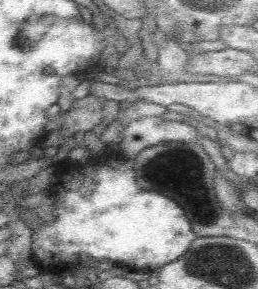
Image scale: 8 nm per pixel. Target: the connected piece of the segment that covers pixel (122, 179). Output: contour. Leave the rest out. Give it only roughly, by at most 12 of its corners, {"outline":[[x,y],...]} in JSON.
{"outline":[[131,160],[58,174],[37,269],[83,252],[160,269],[198,236]]}

